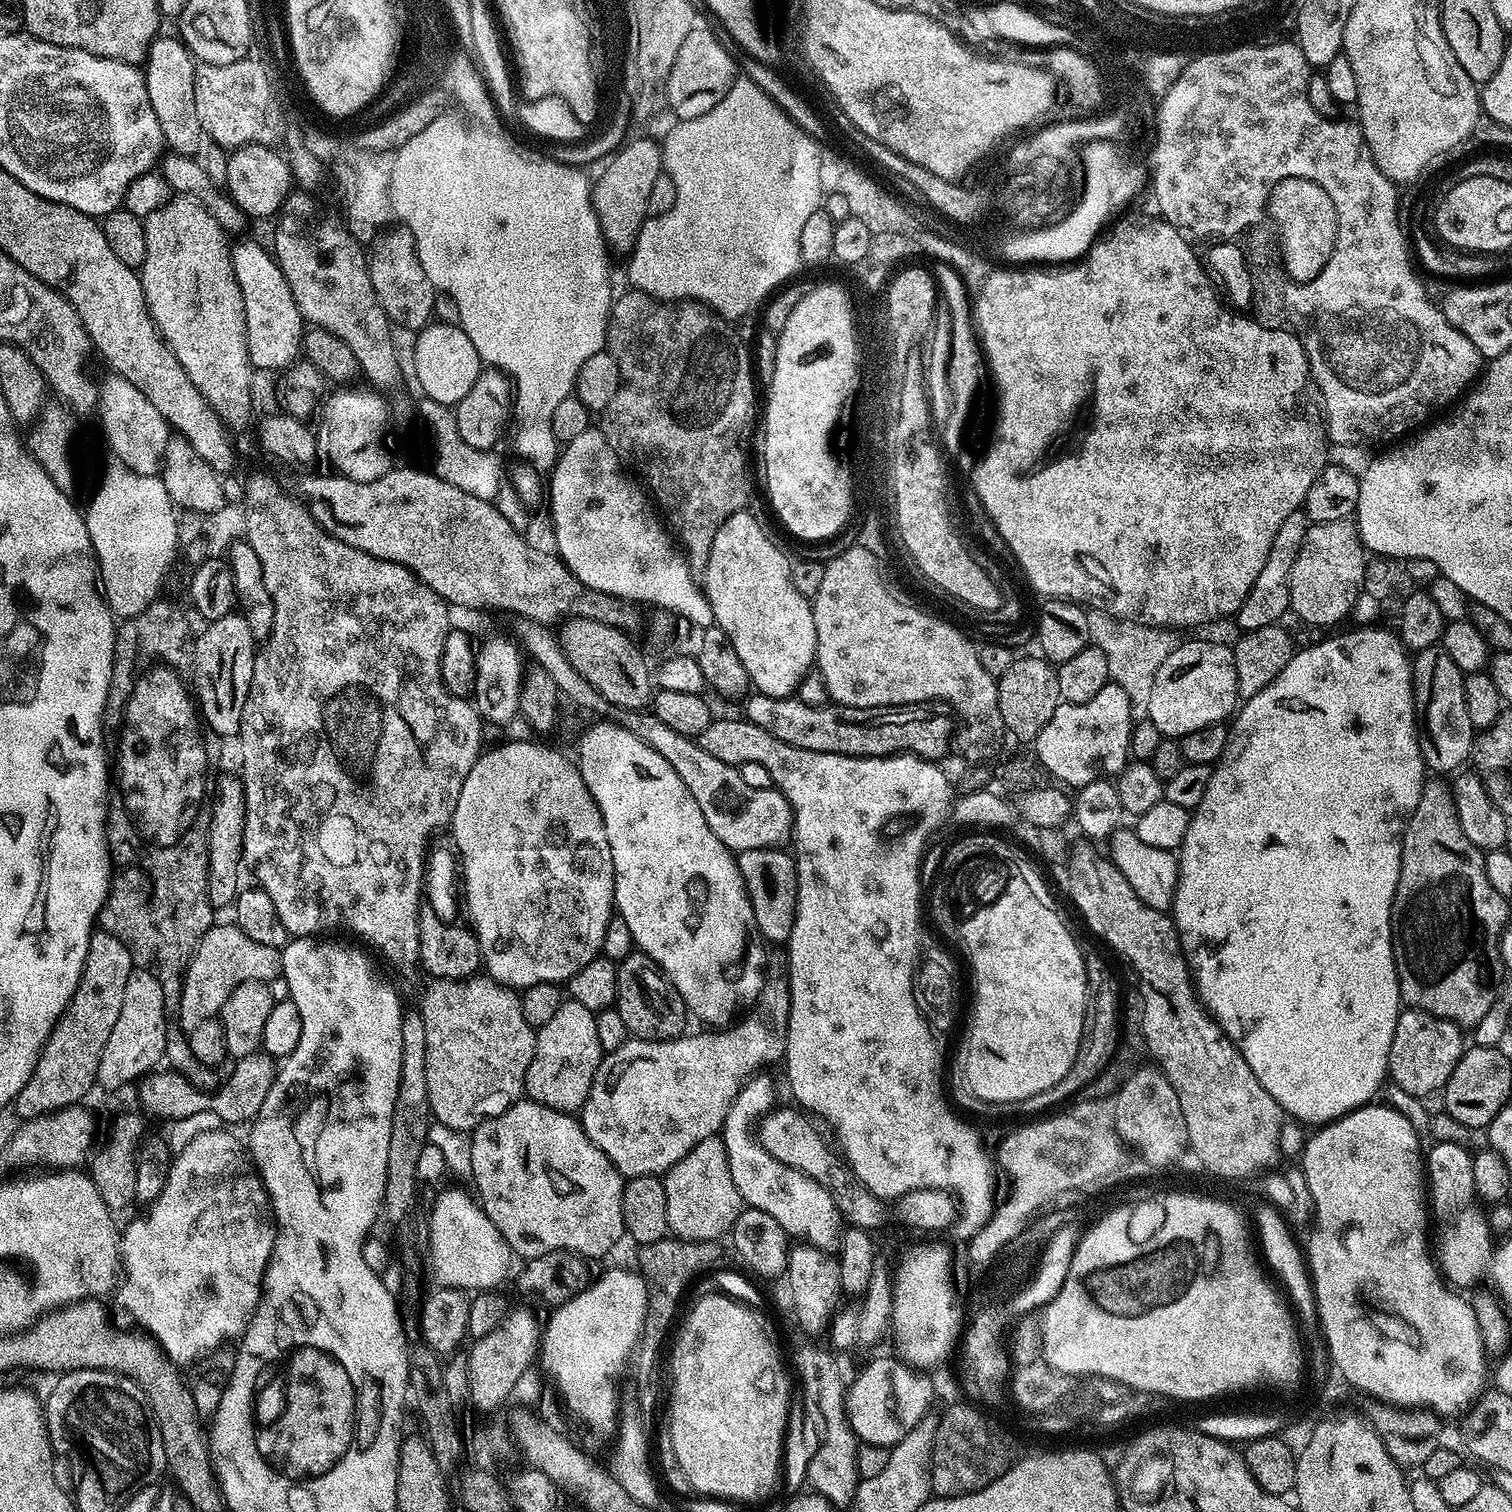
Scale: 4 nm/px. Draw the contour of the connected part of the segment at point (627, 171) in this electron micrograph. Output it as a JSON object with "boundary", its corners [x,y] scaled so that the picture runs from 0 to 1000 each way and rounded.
{"boundary":[[[416,92],[404,104],[405,109],[397,115],[397,120],[395,118],[393,122],[393,134],[399,157],[407,166],[408,164],[412,168],[417,167],[421,162],[423,151],[429,144],[430,126],[438,115],[437,96],[433,92],[425,92]]]}

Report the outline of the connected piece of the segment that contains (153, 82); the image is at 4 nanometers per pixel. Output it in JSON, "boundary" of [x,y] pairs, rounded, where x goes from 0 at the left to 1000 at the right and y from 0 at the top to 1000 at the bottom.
{"boundary":[[[104,23],[101,27],[98,39],[94,45],[97,60],[99,62],[99,70],[102,70],[102,75],[104,75],[104,83],[107,83],[109,96],[114,101],[129,104],[130,100],[132,101],[134,98],[131,73],[128,69],[130,40],[121,26],[116,23],[108,23]]]}

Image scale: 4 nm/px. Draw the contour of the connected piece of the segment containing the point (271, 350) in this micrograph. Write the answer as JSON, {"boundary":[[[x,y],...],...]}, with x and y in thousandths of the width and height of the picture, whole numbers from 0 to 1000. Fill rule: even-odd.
{"boundary":[[[169,159],[155,159],[153,161],[153,175],[163,202],[163,229],[167,244],[187,245],[196,240],[199,235],[202,212],[194,200],[194,194],[192,194],[192,189],[182,169],[175,164]]]}

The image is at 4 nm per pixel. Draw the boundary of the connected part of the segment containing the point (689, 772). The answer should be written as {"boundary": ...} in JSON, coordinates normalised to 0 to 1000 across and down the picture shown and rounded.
{"boundary":[[[409,468],[409,472],[405,472],[403,476],[416,481],[433,497],[437,497],[440,504],[443,504],[443,507],[446,507],[448,515],[454,517],[454,522],[459,525],[459,530],[462,530],[462,534],[467,540],[470,549],[472,549],[475,557],[480,559],[485,565],[502,561],[515,561],[522,558],[525,547],[524,533],[513,521],[499,521],[491,517],[491,512],[486,505],[470,499],[460,489],[443,483],[443,480],[440,480],[440,478],[438,478],[433,472]]]}

